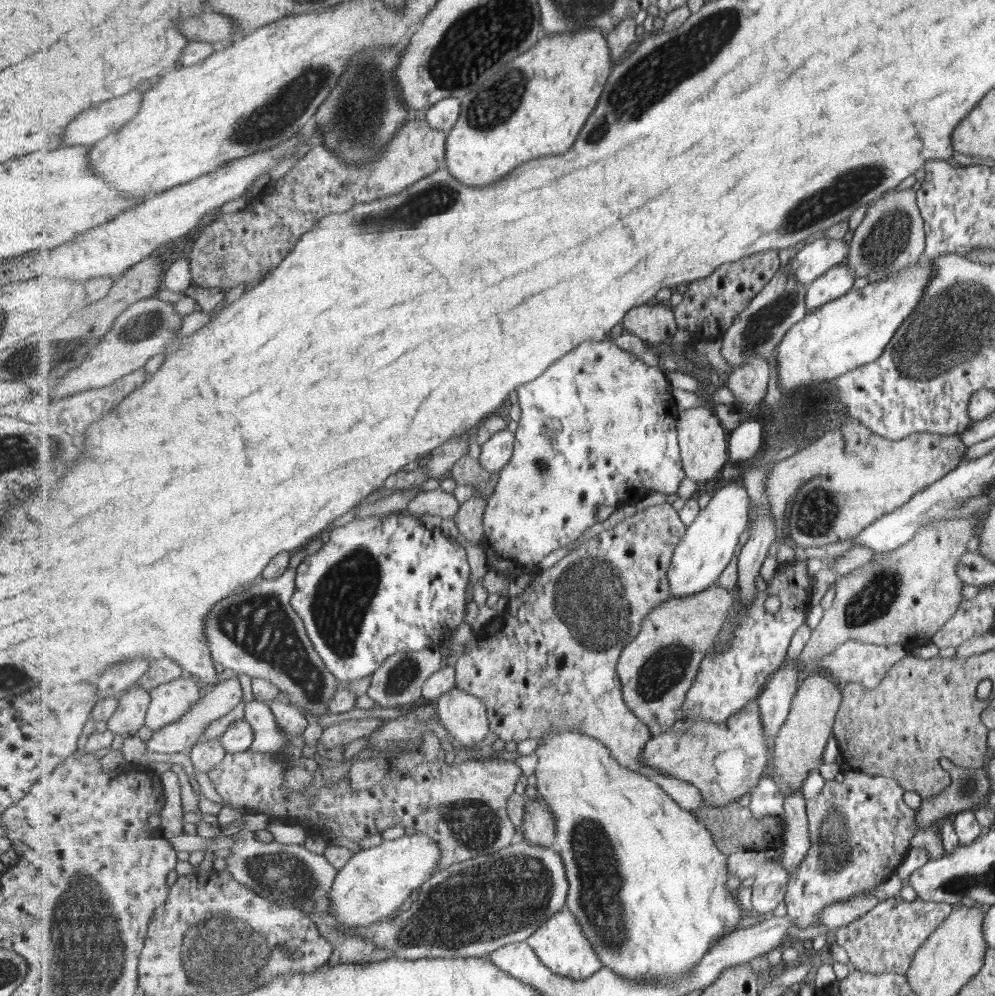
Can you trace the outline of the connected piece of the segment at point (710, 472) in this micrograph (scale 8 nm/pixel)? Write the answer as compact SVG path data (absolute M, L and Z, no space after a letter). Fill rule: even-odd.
M699 406L682 410L677 420L679 446L682 449L683 468L687 478L696 481L700 486L707 480L715 478L727 461L730 461L730 441L719 416L709 406Z

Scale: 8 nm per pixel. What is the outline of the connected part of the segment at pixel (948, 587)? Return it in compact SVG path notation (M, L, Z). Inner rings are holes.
M953 517L923 523L905 544L887 552L873 554L867 563L851 570L850 574L839 577L832 605L825 611L821 624L811 631L811 637L798 658L799 666L809 669L811 661L827 658L837 647L851 639L864 644L900 644L910 650L926 645L964 600L961 597L962 580L957 575L957 564L959 557L967 550L965 542L973 537L976 518Z

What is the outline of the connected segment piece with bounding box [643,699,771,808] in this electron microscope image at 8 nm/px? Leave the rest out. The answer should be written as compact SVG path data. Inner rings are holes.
M758 699L731 716L724 724L716 724L707 720L694 720L686 732L675 730L653 736L644 749L643 763L656 770L661 770L688 784L693 784L702 792L704 800L711 806L719 808L737 801L741 796L749 794L755 789L760 780L766 775L769 766L770 740L766 735L766 728L762 722L762 713Z

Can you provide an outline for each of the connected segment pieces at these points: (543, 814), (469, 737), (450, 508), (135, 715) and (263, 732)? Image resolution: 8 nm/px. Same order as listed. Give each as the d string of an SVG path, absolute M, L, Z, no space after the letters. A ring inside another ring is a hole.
M538 796L527 803L523 839L533 845L552 848L558 836L558 825L555 812L547 808L543 798Z
M459 686L440 696L438 714L455 744L465 748L481 744L492 733L486 704Z
M440 488L419 492L409 504L408 514L421 517L423 514L439 515L443 519L456 516L462 504L453 493L446 494Z
M130 687L119 697L120 706L109 720L109 728L117 735L132 735L145 725L146 715L151 703L150 691Z
M246 702L240 711L242 719L247 720L255 734L255 744L249 747L254 752L279 752L287 744L289 736L278 728L278 723L269 704Z

